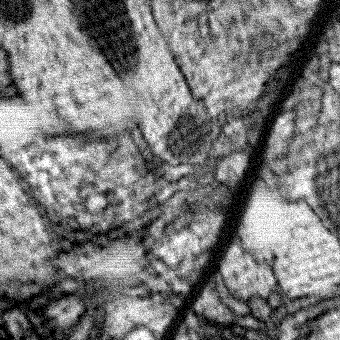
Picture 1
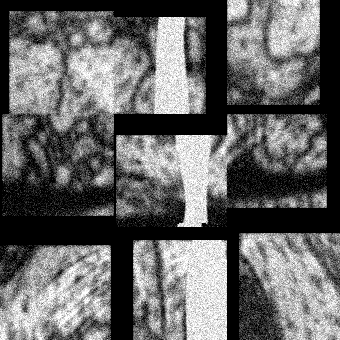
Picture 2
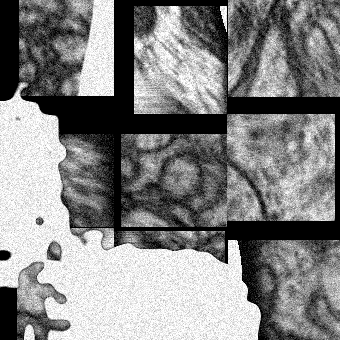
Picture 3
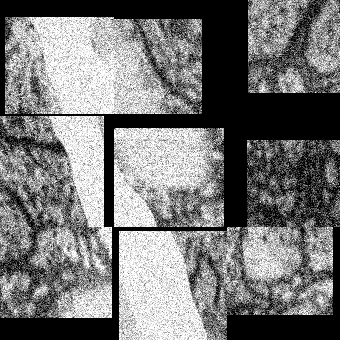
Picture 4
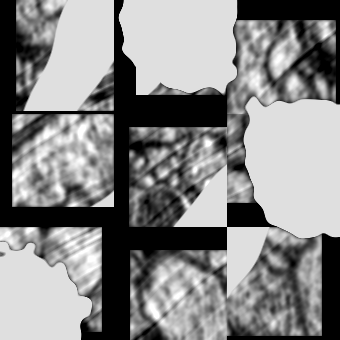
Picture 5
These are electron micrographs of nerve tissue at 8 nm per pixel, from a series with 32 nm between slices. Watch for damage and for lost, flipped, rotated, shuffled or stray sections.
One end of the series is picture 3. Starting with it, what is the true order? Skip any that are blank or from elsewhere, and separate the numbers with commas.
3, 1, 2, 4, 5

